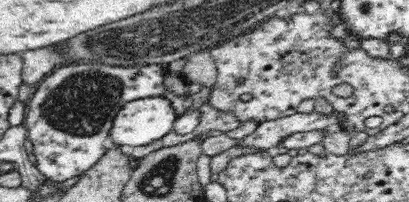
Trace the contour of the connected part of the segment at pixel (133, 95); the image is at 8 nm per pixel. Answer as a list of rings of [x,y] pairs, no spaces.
[[[74,63],[66,67],[56,68],[52,74],[43,77],[28,101],[28,113],[23,119],[27,128],[27,137],[33,145],[36,156],[35,165],[47,179],[66,181],[71,177],[76,179],[86,170],[93,168],[104,157],[109,148],[110,131],[119,109],[128,102],[146,99],[146,97],[162,97],[174,108],[176,118],[184,116],[186,109],[192,107],[192,97],[180,97],[164,87],[164,77],[169,73],[168,67],[160,64],[144,66],[116,66],[94,63]]]

